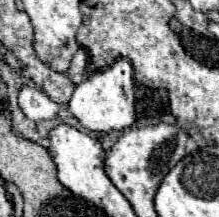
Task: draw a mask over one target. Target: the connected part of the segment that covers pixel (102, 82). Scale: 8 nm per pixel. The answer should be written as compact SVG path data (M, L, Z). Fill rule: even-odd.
M117 60L113 66L103 68L89 80L83 80L71 100L71 114L79 120L79 124L93 132L111 132L129 128L135 122L135 94L133 94L133 68L127 60Z

